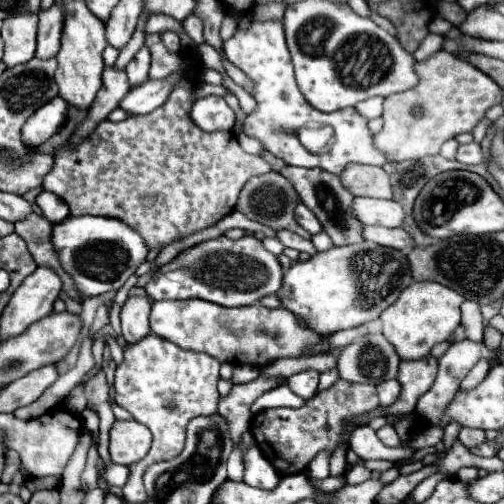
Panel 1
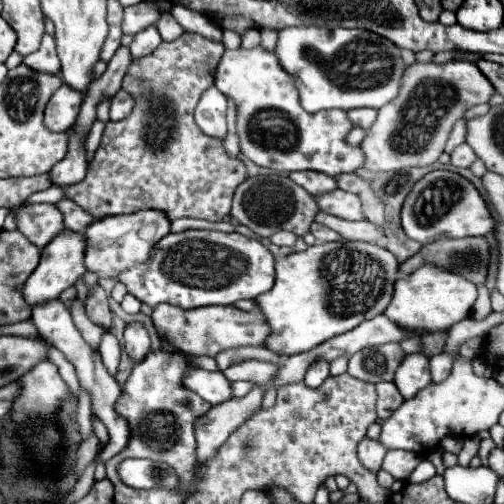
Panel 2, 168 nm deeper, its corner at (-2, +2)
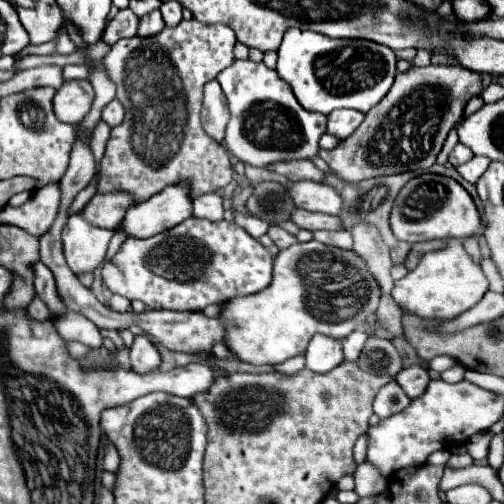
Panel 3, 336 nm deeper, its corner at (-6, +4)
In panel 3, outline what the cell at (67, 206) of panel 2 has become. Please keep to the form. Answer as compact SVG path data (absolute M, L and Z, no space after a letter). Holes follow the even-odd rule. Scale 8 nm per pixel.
M123 192L95 194L81 214L99 228L115 230L123 222L125 212L129 210L131 204L135 204L131 194L123 194Z

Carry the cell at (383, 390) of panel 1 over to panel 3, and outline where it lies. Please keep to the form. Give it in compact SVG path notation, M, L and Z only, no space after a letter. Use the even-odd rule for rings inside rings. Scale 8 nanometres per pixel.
M389 382L387 386L383 386L379 390L379 394L375 396L375 402L373 402L373 410L379 418L387 418L387 416L393 416L397 412L401 412L403 408L409 406L409 398L403 394L401 386L397 386L397 382Z

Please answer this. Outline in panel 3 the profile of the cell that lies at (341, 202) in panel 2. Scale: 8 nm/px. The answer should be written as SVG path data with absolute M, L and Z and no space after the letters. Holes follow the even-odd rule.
M291 182L291 200L295 200L295 208L325 212L325 214L339 214L343 210L341 196L325 184L319 182Z

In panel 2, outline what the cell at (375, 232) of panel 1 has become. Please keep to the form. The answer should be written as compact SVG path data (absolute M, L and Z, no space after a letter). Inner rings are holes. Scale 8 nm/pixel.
M319 212L315 216L317 222L329 226L331 230L335 230L337 234L341 234L345 240L365 240L365 242L379 242L385 238L385 230L377 224L369 224L367 220L361 222L349 222L349 220L341 220L337 216Z

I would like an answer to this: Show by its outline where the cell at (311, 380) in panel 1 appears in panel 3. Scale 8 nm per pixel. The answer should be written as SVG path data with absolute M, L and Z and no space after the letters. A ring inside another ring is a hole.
M315 334L315 338L311 338L309 348L305 352L305 360L307 360L305 366L313 372L325 374L325 372L333 370L335 366L339 366L343 362L341 340L327 338L323 334Z

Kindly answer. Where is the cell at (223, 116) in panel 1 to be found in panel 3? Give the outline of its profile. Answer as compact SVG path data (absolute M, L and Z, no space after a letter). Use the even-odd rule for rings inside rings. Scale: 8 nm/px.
M217 80L207 82L203 90L203 112L201 112L201 122L205 132L215 138L217 142L223 142L225 138L225 126L229 122L229 110L225 102L225 94L219 86Z

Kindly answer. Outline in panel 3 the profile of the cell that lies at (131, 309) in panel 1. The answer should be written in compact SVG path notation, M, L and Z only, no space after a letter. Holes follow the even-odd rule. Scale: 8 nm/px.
M145 334L135 336L135 342L131 346L131 370L139 374L149 374L157 370L159 364L161 364L161 356L155 344Z

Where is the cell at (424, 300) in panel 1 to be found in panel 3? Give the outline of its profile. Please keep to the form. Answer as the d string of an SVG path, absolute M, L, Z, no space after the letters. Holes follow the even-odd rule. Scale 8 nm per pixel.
M449 238L443 250L433 250L421 256L415 270L395 282L391 298L407 312L421 318L457 318L459 314L473 308L489 290L489 282L479 264L465 252L461 240Z

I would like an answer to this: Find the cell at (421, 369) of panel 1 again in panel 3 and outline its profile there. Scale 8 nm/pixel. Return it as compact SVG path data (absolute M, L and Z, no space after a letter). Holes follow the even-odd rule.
M409 366L409 368L403 368L397 376L395 376L395 382L403 388L403 392L415 400L419 398L427 384L429 384L429 374L427 374L427 368L425 366Z

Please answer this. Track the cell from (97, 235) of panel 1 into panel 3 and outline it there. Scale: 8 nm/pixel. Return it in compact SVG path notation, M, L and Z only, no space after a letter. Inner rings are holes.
M181 182L181 186L167 186L167 190L161 190L155 198L131 206L119 230L133 238L147 238L177 226L191 218L191 214L191 192Z

